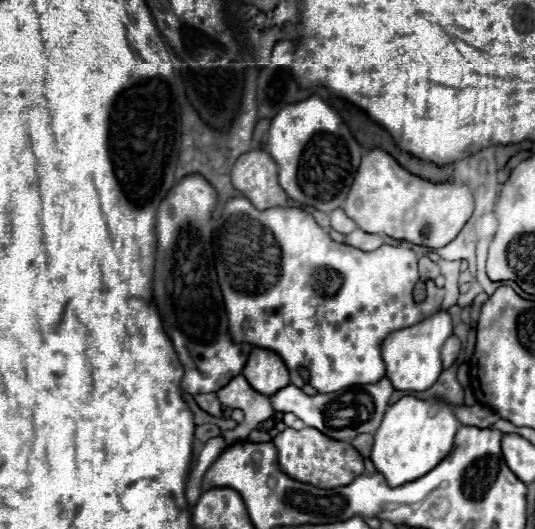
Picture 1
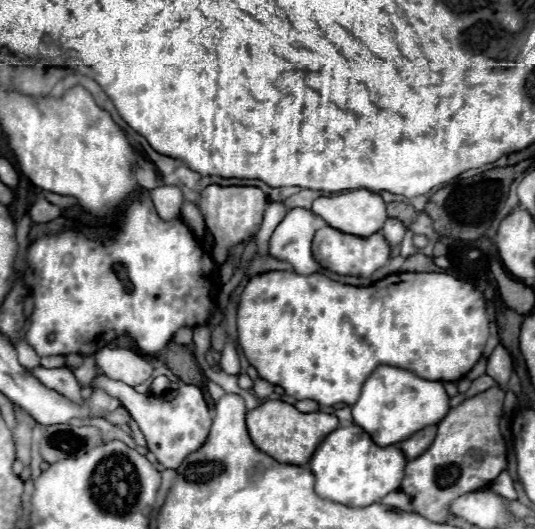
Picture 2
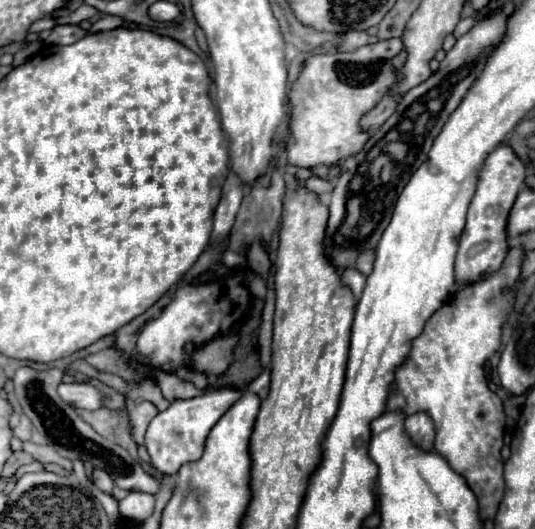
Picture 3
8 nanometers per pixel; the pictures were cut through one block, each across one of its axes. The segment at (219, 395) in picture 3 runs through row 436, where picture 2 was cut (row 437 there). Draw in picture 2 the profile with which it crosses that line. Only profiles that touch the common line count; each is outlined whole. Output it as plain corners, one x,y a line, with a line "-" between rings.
104,374
92,378
90,386
100,388
122,402
122,406
130,412
130,416
138,422
142,434
146,436
148,450
156,456
156,460
164,468
178,468
178,464
182,464
182,460
190,452
196,452
206,442
206,436
212,426
212,416
204,400
204,394
198,386
180,384
178,390
166,392
162,396
152,396
152,394
138,394
132,386
126,386
118,380
110,380

